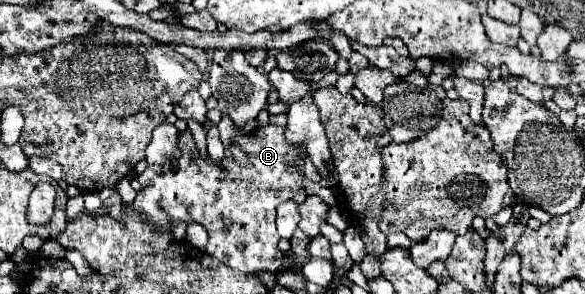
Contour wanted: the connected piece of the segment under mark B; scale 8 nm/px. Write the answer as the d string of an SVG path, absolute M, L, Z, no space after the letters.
M271 123L261 129L255 129L255 133L253 131L243 133L239 129L239 133L231 139L231 143L239 145L245 151L247 165L239 165L235 159L227 159L227 157L225 157L225 167L219 161L205 161L195 147L193 135L187 129L181 131L177 137L177 147L181 149L181 157L171 159L163 165L149 165L143 171L143 175L137 177L137 179L141 179L143 191L137 193L133 207L143 209L149 225L155 225L155 227L169 229L169 223L167 223L169 219L171 221L185 221L185 223L189 223L193 219L195 223L201 223L209 233L211 255L235 271L277 273L283 265L285 255L277 247L281 237L275 229L275 209L277 209L277 205L281 205L285 201L293 201L299 205L307 199L303 175L299 173L299 165L307 157L305 143L289 143L285 139L285 127L277 127Z

